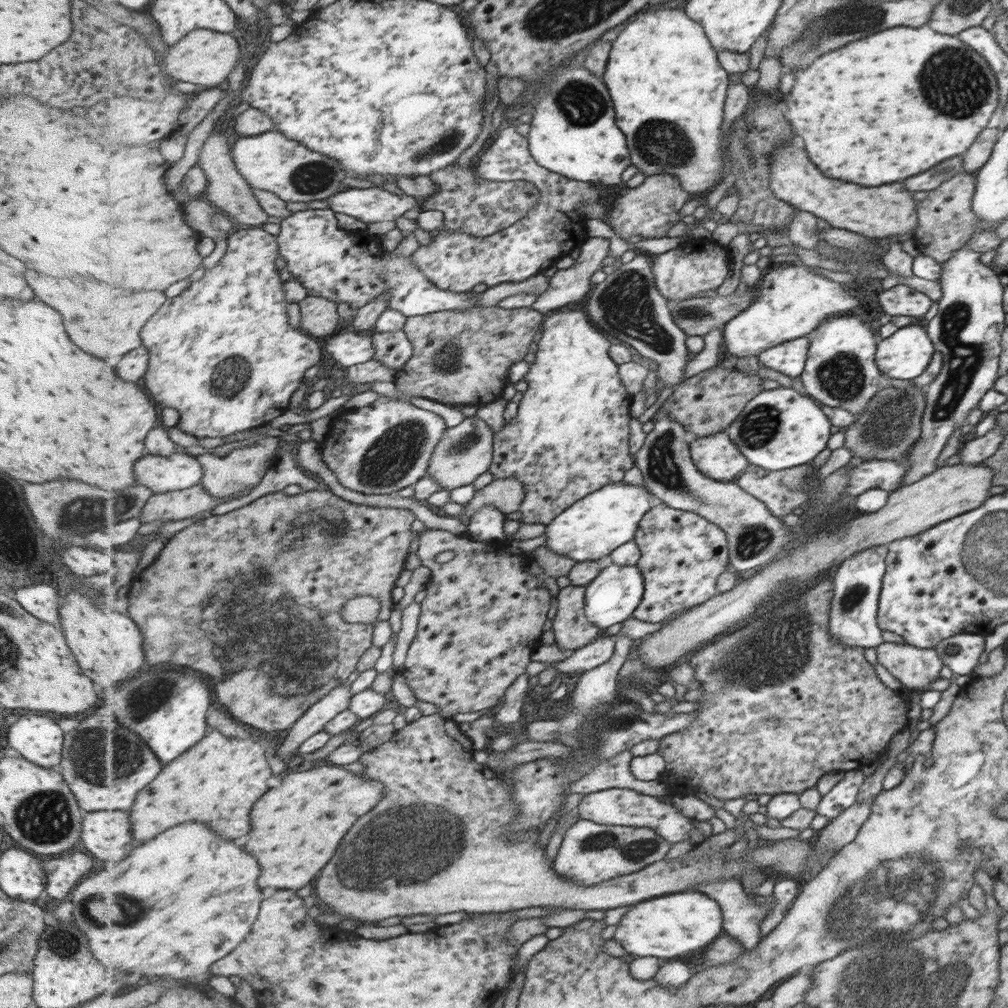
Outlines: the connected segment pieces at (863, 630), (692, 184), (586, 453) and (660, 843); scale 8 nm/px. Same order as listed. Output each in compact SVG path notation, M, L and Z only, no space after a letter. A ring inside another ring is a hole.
M887 544L872 546L856 552L833 570L833 596L828 634L839 645L874 648L883 642L881 629L876 620L879 610L880 588L885 570Z
M655 10L655 12L641 13L635 20L621 32L621 36L613 41L612 51L606 66L604 81L608 89L613 92L613 102L617 104L617 120L621 120L621 130L625 130L625 136L629 140L629 150L633 152L633 165L639 168L645 176L660 174L672 174L679 177L685 190L693 196L711 192L716 184L723 180L724 158L723 152L726 146L727 136L721 137L721 125L723 124L723 110L728 100L728 88L730 72L721 64L718 50L709 42L703 26L693 20L684 10Z
M573 307L547 314L541 330L542 337L534 348L534 361L523 377L528 388L518 402L517 416L505 423L494 435L494 460L488 472L494 480L517 478L523 482L527 496L521 504L520 512L525 524L548 526L578 500L609 484L621 484L635 466L629 450L629 400L632 394L625 388L620 365L613 360L607 334L599 332L593 323L587 318L585 311ZM579 460L589 460L589 464L599 464L599 460L613 460L621 466L587 466L587 462Z
M580 819L567 829L554 858L554 868L565 878L594 886L618 876L639 872L651 863L663 860L669 848L671 844L652 828L597 824L592 820Z

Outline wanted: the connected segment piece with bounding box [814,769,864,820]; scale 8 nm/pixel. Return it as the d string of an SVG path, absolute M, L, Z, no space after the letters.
M860 769L844 772L844 776L826 794L820 796L820 801L814 812L827 819L835 818L842 810L856 802L859 785L864 781Z

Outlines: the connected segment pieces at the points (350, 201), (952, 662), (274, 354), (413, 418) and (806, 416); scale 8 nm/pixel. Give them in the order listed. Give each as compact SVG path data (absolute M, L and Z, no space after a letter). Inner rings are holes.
M381 187L344 188L327 199L335 213L348 214L367 224L397 220L418 201L414 196L393 194Z
M961 633L936 643L934 651L943 660L943 664L951 670L953 676L972 676L971 670L979 662L983 650L981 635Z
M250 227L232 232L227 237L227 251L224 257L214 267L205 270L205 274L197 282L189 285L181 296L169 298L165 302L165 306L161 308L161 312L157 312L157 316L153 316L153 320L149 320L147 328L145 328L145 346L151 350L151 366L149 372L145 376L145 386L151 392L151 396L159 402L159 406L170 406L176 408L180 414L180 421L177 424L182 432L194 437L207 436L209 438L219 438L219 436L231 436L237 432L245 432L251 428L259 428L277 417L285 416L289 412L289 404L291 404L291 396L295 394L295 390L299 388L305 372L313 366L317 366L321 362L321 344L315 340L315 336L311 334L303 334L303 328L297 327L297 330L287 330L291 328L293 320L287 318L286 290L284 281L279 276L277 270L277 258L280 257L280 242L278 235L269 234L259 227ZM251 324L269 324L269 328L261 328L261 330L251 330Z
M380 395L370 405L351 410L340 420L331 423L323 441L323 461L329 466L339 483L363 494L392 495L397 490L414 486L428 475L431 456L447 430L445 420L429 410L417 408L410 401Z
M791 387L765 390L756 396L726 432L741 449L749 463L765 470L799 467L813 460L829 440L831 424L825 414L809 400L799 396Z

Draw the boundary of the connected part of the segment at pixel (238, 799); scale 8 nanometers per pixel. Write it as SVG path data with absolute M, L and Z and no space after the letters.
M212 729L197 748L179 756L173 764L165 764L165 772L161 771L161 776L137 796L137 804L131 808L137 842L143 844L161 832L191 820L205 822L231 840L251 832L251 810L255 802L267 794L267 780L273 776L267 758L267 750L271 748L275 748L275 740L267 736L241 740Z

